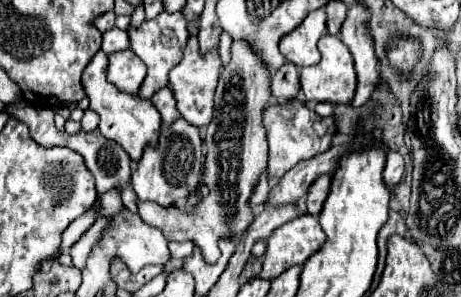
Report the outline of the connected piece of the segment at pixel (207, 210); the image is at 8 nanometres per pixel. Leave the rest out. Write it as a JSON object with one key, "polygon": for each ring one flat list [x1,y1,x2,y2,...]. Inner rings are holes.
{"polygon":[[233,43,233,47,231,47,231,63,221,71,219,85,217,85,217,91,215,91,215,113,213,113,213,121,209,123,209,127,205,131,205,171,203,171,203,185,207,187,207,195,201,197,201,201,195,205,195,209,191,213,187,211,187,207,169,207,169,209,165,209,165,207,159,207,159,205,149,203,149,201,147,203,137,201,139,215,141,215,141,219,145,223,149,223,153,227,159,227,169,241,175,241,175,239,189,239,189,241,193,241,195,245,199,245,199,249,203,253,203,259,209,265,217,263,217,259,221,255,221,251,219,251,219,241,221,239,239,239,247,231,247,227,253,223,253,209,251,209,249,201,251,201,251,195,253,195,253,191,255,191,255,187,259,183,261,173,267,169,267,133,265,133,265,127,263,127,263,111,269,105,269,99,271,99,271,81,267,81,267,73,263,73,263,69,259,69,259,61,255,61,255,53,251,53,251,49,243,49,243,45,235,45]]}

